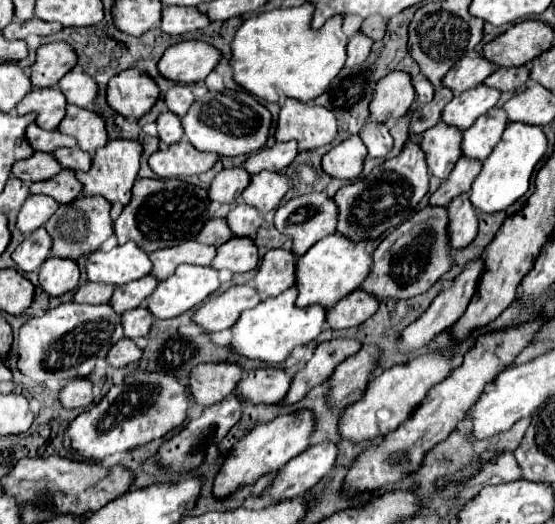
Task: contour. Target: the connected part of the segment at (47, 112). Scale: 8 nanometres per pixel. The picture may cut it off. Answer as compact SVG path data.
M45 87L45 89L33 89L31 95L27 95L19 107L17 113L25 115L35 111L37 113L37 125L43 129L57 129L63 121L67 109L67 99L63 93L59 93L59 87Z

